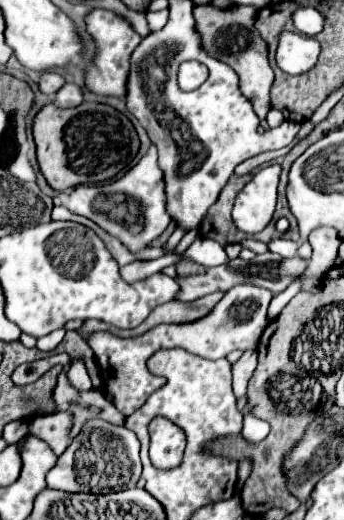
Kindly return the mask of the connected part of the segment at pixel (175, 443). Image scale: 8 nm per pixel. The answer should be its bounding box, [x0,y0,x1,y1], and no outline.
[149,417,185,469]

